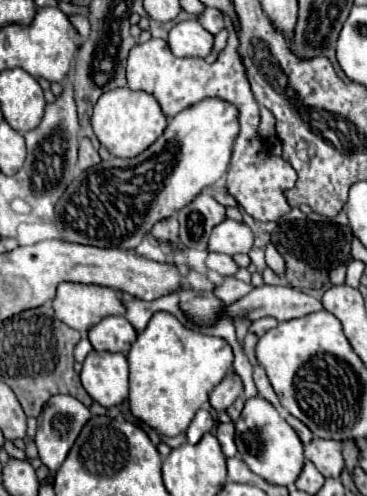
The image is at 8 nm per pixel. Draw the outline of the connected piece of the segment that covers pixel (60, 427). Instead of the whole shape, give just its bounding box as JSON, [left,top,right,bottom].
[34,395,90,473]

